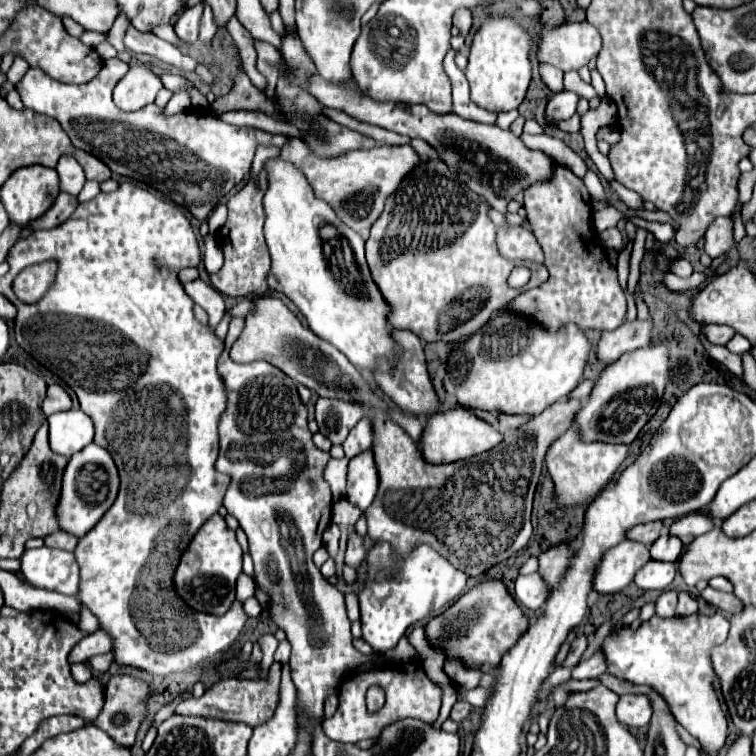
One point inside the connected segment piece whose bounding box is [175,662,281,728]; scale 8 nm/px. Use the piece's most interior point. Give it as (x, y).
(253, 702)

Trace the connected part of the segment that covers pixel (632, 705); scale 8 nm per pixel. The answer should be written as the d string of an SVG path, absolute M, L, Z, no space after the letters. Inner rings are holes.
M627 694L619 698L617 718L621 724L629 728L643 728L643 726L649 726L651 716L653 716L653 708L645 694L639 694L639 696Z

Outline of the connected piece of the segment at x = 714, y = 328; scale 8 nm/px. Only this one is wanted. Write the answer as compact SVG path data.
M709 324L705 326L705 334L713 344L727 344L735 336L735 330L725 324Z

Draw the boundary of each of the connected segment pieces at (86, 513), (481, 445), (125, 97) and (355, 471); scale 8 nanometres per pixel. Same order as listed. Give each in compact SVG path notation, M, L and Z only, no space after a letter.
M91 444L87 446L87 450L73 454L63 474L63 494L59 502L61 530L67 530L69 534L75 534L79 538L85 536L103 518L103 514L113 506L117 492L119 492L117 466L105 448Z
M455 408L455 410L449 410L447 414L435 414L435 418L427 422L423 440L421 440L421 452L429 462L447 464L447 462L457 462L457 460L465 460L465 458L489 452L501 442L503 442L503 434L495 426L487 424L485 420L477 418L473 412L465 408Z
M135 64L115 86L113 100L121 110L133 112L155 102L155 96L161 88L161 80L149 68Z
M367 450L353 460L349 460L347 472L347 500L359 510L367 510L377 494L377 468L373 462L373 452Z

